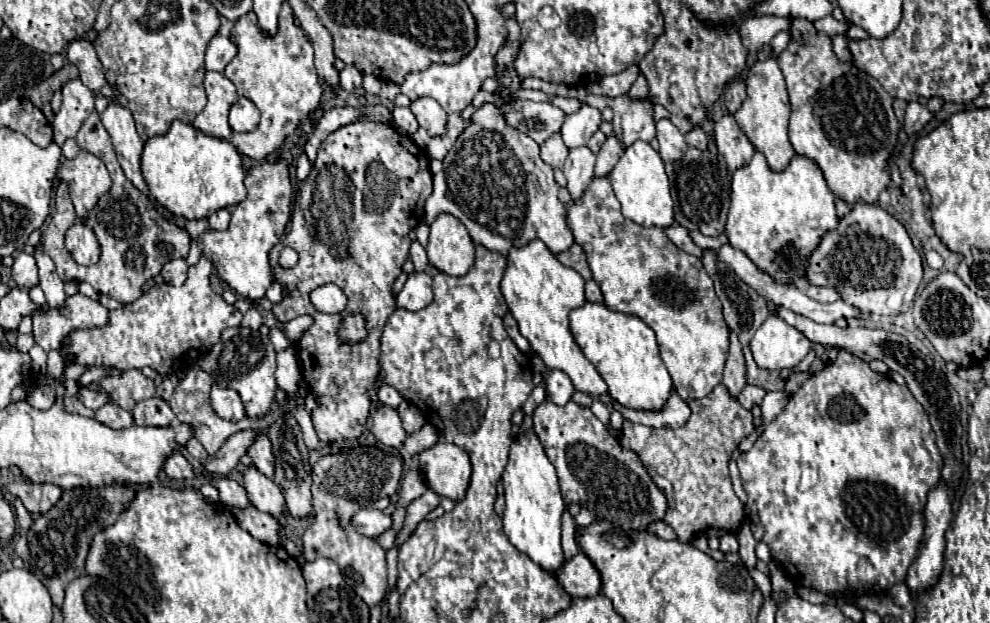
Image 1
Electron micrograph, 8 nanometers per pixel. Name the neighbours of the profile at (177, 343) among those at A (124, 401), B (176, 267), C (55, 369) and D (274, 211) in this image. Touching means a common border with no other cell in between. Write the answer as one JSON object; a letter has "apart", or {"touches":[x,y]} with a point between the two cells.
{"A":{"touches":[132,369]},"B":{"touches":[179,285]},"C":{"touches":[63,357]},"D":{"touches":[210,261]}}

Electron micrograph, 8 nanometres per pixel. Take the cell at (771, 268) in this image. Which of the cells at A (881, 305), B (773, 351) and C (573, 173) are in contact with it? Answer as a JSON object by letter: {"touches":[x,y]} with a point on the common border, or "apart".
{"A":{"touches":[818,246]},"B":"apart","C":"apart"}

